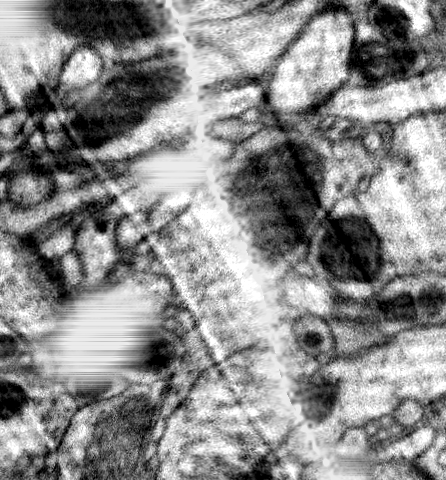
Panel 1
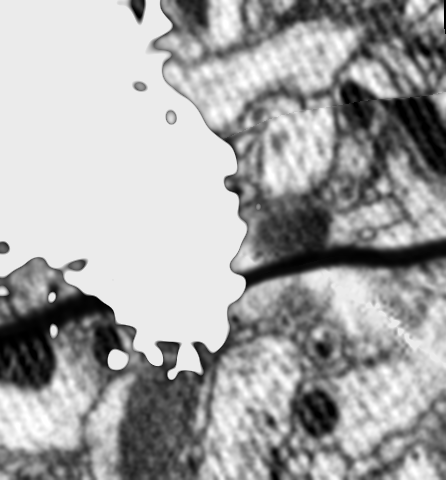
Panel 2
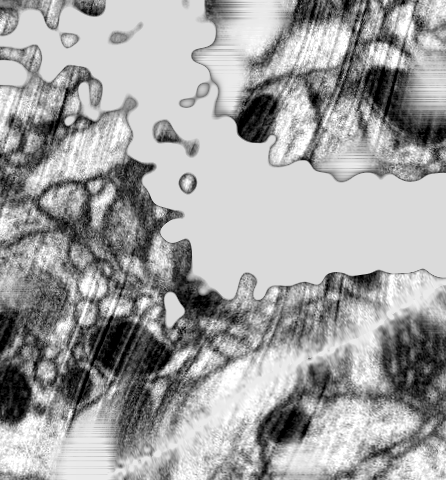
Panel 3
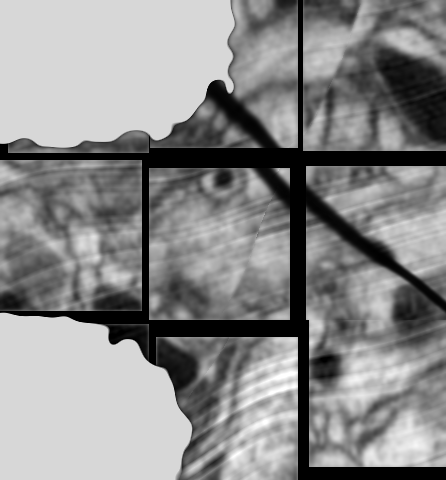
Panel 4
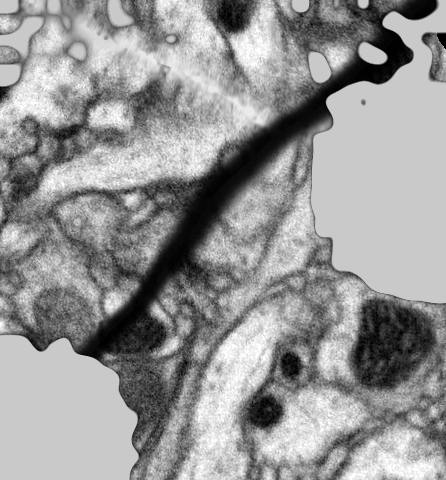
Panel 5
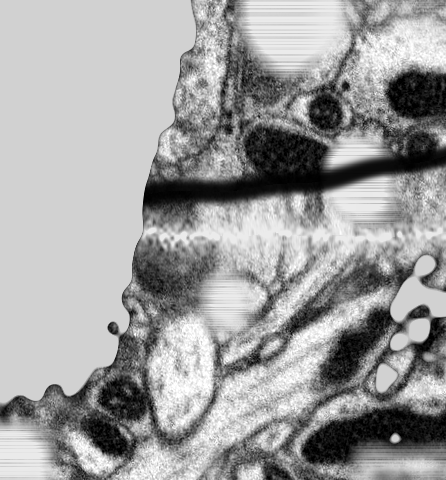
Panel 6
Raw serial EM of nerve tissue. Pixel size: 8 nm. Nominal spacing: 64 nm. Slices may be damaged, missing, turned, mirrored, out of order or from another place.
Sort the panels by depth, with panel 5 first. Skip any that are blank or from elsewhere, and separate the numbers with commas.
5, 3, 4, 2, 6, 1

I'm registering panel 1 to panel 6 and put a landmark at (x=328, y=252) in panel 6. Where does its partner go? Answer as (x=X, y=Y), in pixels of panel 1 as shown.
(x=143, y=202)

